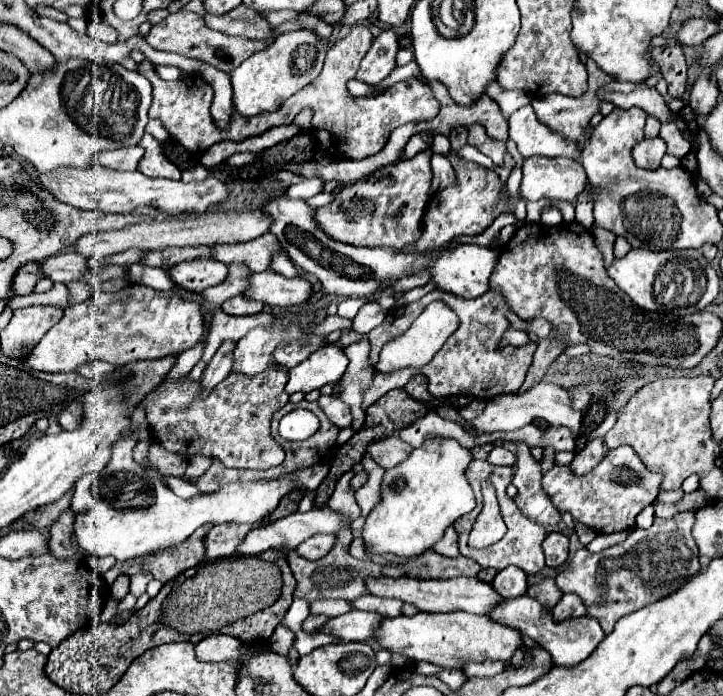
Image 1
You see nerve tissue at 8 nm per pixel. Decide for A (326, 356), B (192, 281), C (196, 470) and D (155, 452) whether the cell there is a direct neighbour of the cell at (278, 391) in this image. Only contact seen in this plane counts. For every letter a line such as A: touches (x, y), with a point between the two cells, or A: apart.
A: touches (286, 384)
B: apart
C: touches (200, 455)
D: touches (168, 449)

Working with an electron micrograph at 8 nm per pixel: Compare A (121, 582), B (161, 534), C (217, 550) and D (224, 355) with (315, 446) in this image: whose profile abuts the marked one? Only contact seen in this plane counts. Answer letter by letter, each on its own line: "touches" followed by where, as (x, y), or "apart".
A: apart
B: touches (303, 468)
C: apart
D: apart

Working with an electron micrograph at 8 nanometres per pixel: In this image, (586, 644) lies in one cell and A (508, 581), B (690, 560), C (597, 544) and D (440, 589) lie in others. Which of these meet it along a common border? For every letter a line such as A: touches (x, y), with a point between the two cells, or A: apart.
A: touches (515, 597)
B: touches (598, 622)
C: apart
D: touches (495, 607)

